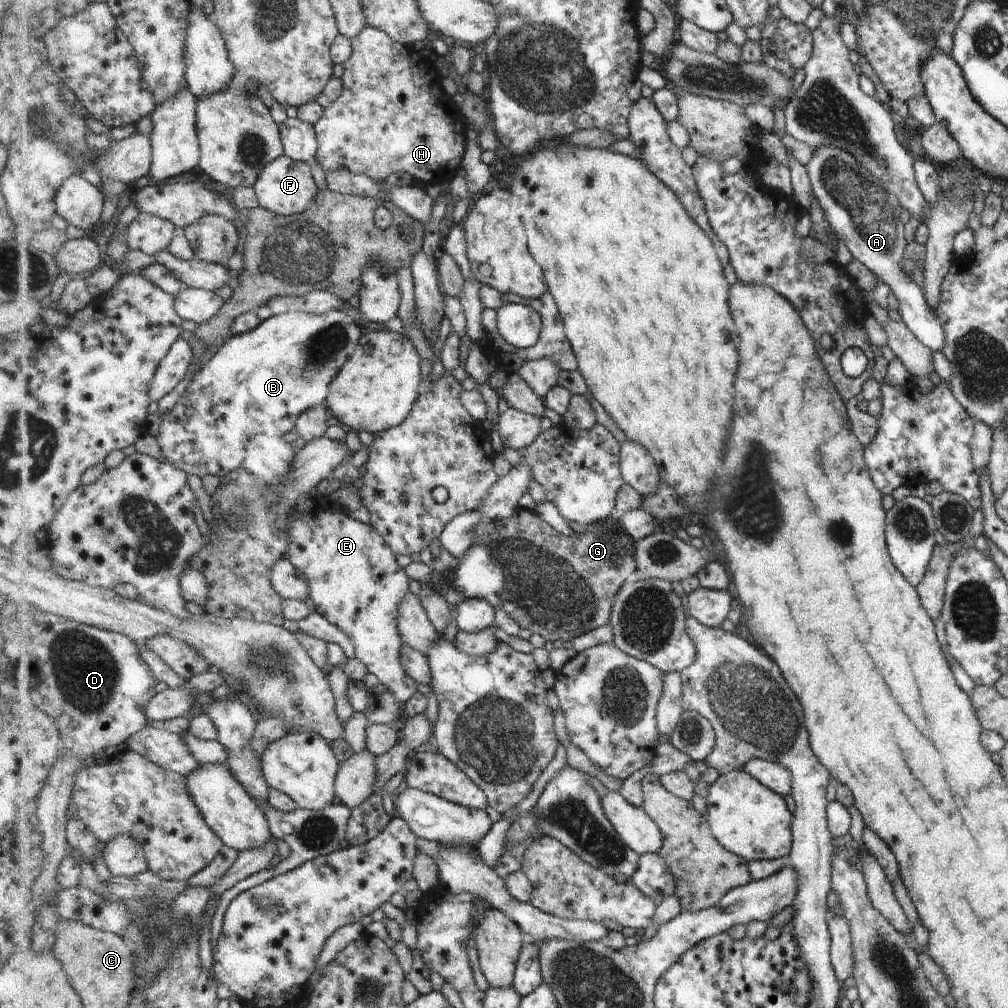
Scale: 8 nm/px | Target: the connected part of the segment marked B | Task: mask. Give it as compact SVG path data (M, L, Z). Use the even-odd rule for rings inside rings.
M332 310L328 315L314 315L303 311L291 311L282 315L273 315L252 331L240 335L233 335L231 339L226 341L218 348L218 351L210 358L207 364L199 365L197 373L190 381L189 387L182 394L181 398L173 407L172 411L161 414L162 421L158 438L159 444L163 449L163 454L167 457L167 461L174 464L177 468L184 470L187 474L194 474L203 478L203 476L218 476L220 479L226 477L230 472L236 471L243 466L246 457L246 444L248 440L256 434L264 434L265 436L282 437L287 432L294 432L296 422L303 412L312 409L314 406L325 404L330 393L330 384L339 374L345 363L352 358L352 354L356 348L360 346L360 340L365 332L361 332L359 324L347 314L345 310Z

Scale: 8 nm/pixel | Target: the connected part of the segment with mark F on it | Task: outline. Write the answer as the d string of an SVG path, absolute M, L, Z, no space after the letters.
M287 155L273 161L264 171L261 171L260 178L257 179L253 189L260 200L260 206L281 217L303 215L319 192L313 180L311 166L306 162L293 160Z

